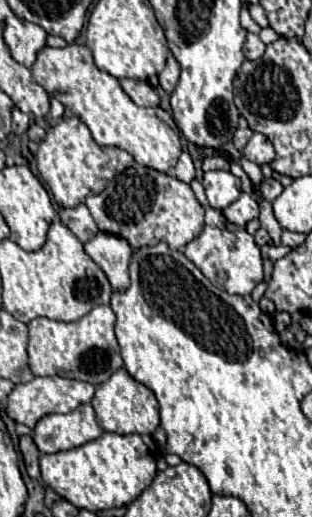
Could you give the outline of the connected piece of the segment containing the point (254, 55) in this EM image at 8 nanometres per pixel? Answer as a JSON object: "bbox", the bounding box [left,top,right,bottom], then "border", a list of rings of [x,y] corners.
{"bbox":[243,34,265,60],"border":[[[247,34],[247,40],[243,44],[243,54],[247,60],[257,60],[261,58],[265,52],[265,44],[261,42],[261,38],[257,34]]]}

